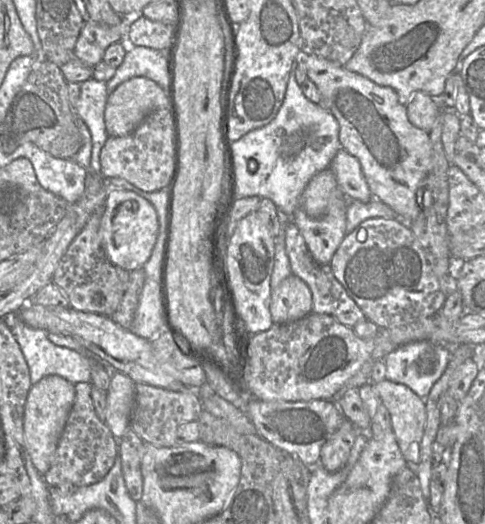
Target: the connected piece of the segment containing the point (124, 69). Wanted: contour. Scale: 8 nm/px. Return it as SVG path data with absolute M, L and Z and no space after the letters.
M127 39L120 41L127 53L116 68L113 77L106 82L108 94L121 83L133 77L146 77L159 84L167 95L172 96L174 83L174 65L171 46L165 50L135 46Z

